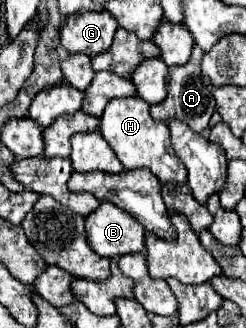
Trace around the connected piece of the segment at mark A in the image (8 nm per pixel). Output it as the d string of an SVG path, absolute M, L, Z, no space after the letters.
M194 46L194 52L192 52L192 58L190 58L188 64L178 66L178 68L170 68L170 84L168 84L166 100L160 102L160 104L154 104L150 108L150 114L154 116L154 120L168 122L172 118L178 118L178 120L186 122L194 132L202 132L202 130L208 128L210 116L216 108L216 102L214 102L214 96L212 96L214 86L210 84L210 78L200 74L202 56L204 56L204 52L198 46Z

